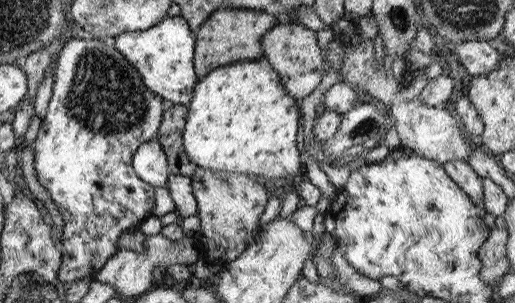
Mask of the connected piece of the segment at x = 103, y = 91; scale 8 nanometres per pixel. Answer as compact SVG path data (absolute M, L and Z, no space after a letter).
M80 38L68 40L60 49L56 66L51 73L53 75L51 97L46 112L44 112L44 117L40 120L37 135L31 142L31 149L33 150L33 165L38 182L55 202L64 221L61 242L56 242L56 246L61 250L61 263L59 264L57 277L62 284L72 284L72 282L81 278L94 277L94 274L100 270L106 259L118 252L116 240L118 240L120 234L127 232L130 228L138 228L139 224L150 215L153 209L153 204L155 204L153 186L138 178L132 168L131 158L138 146L152 138L157 131L163 114L162 99L144 86L137 70L105 39L102 41L94 38L91 40L80 40Z

